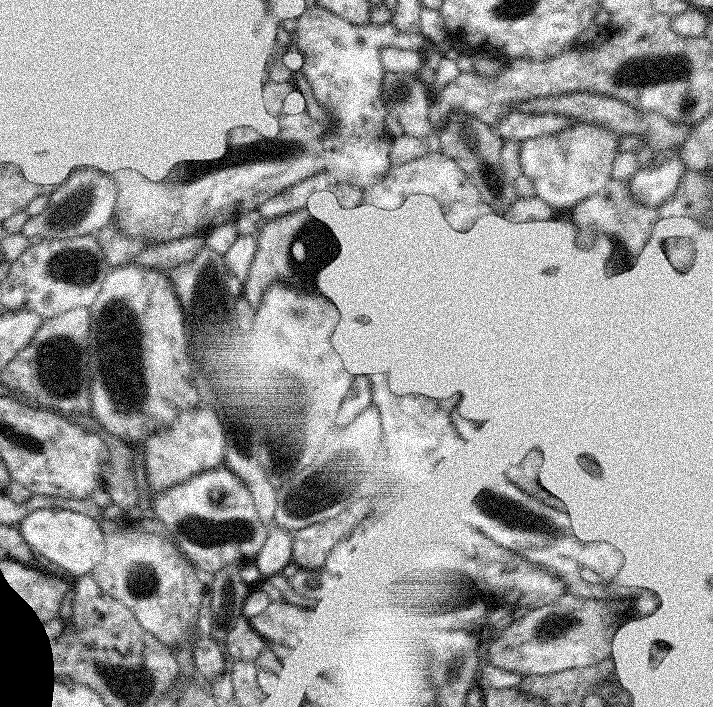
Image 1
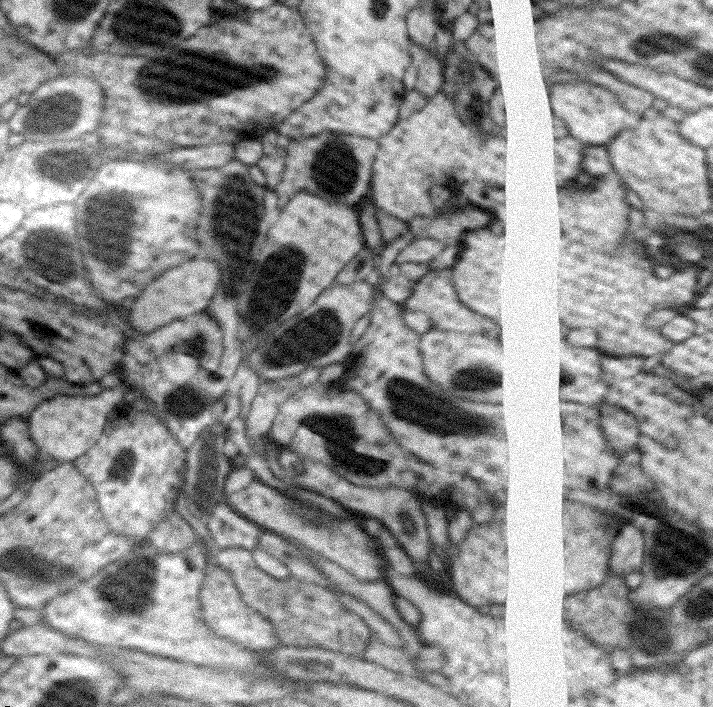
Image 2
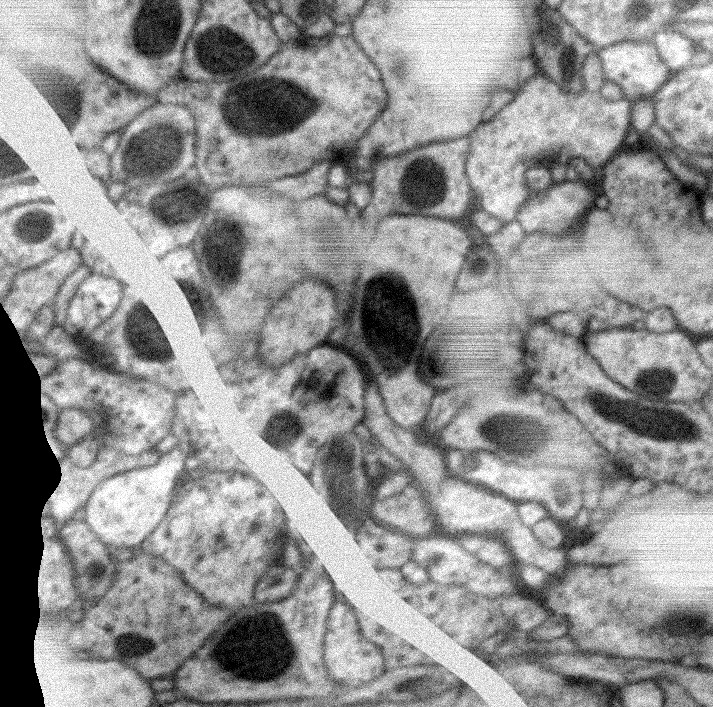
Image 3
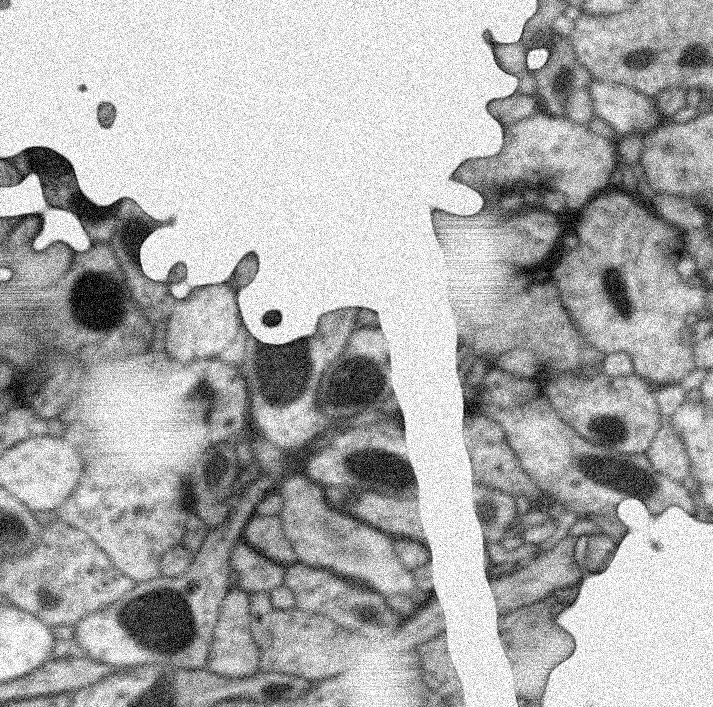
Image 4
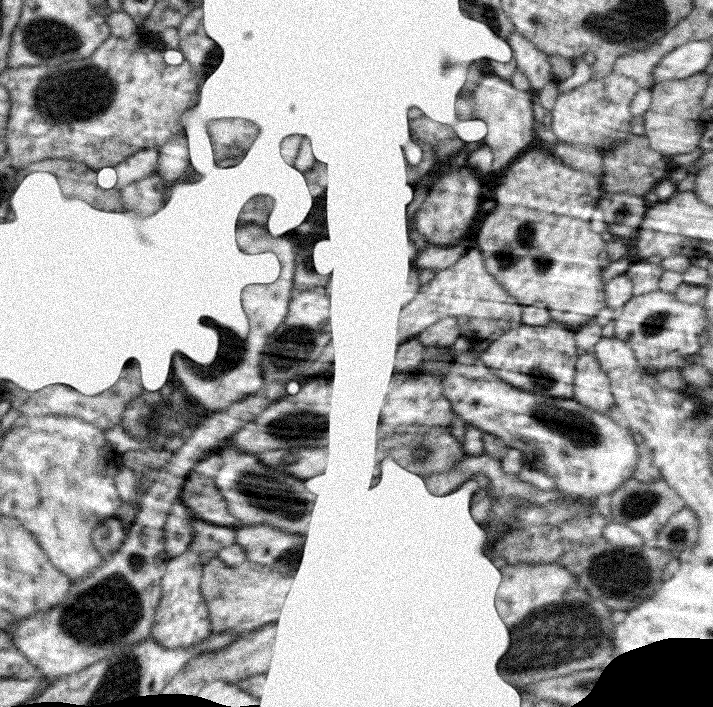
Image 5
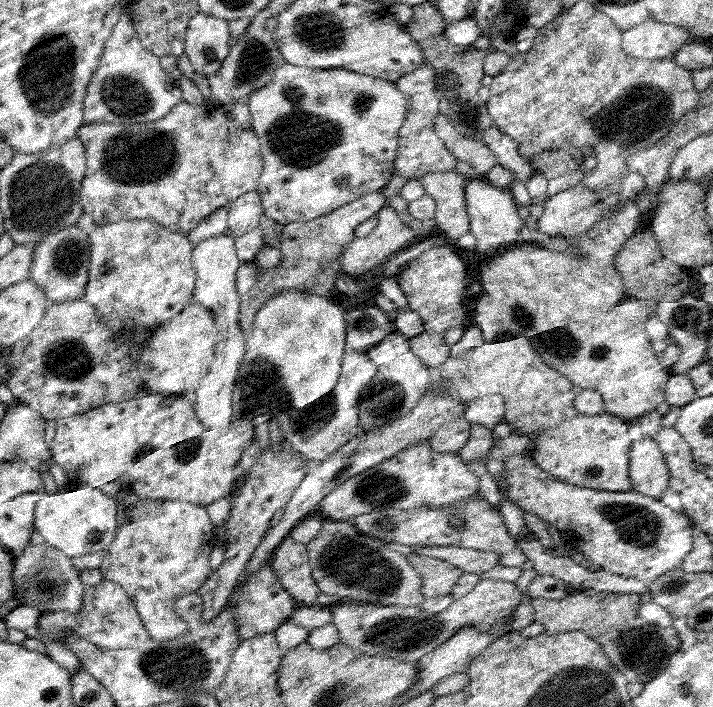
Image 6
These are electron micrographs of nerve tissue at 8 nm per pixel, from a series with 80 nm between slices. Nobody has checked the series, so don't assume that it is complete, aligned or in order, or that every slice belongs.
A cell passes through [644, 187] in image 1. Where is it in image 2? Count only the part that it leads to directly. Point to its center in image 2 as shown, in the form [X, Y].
[700, 130]

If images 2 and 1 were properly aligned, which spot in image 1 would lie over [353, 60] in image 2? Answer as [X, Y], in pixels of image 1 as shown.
[341, 104]

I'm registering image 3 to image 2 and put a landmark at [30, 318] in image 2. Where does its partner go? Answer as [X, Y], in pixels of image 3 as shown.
[90, 394]

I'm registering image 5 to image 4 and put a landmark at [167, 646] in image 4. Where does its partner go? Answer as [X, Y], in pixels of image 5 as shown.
[117, 639]

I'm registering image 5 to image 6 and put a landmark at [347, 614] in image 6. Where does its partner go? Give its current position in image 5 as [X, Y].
[261, 537]

